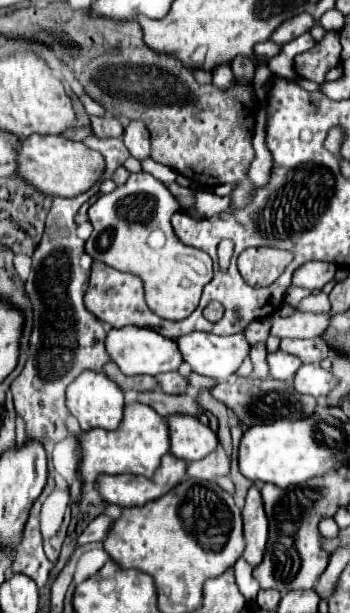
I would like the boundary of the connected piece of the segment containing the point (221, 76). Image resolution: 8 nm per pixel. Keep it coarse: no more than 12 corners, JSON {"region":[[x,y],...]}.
{"region":[[219,63],[213,69],[213,83],[229,87],[235,75],[231,63]]}

